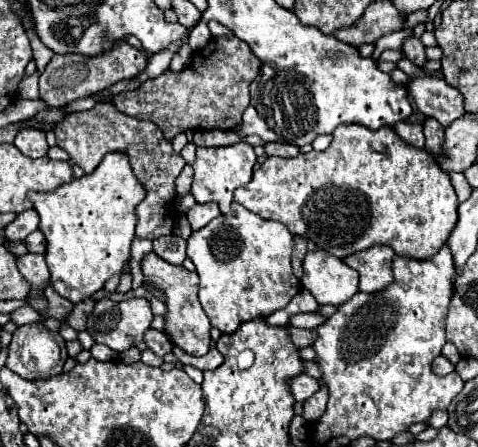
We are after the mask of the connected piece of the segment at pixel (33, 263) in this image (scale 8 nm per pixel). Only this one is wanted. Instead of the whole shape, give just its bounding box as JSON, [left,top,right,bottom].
[17,253,49,311]

